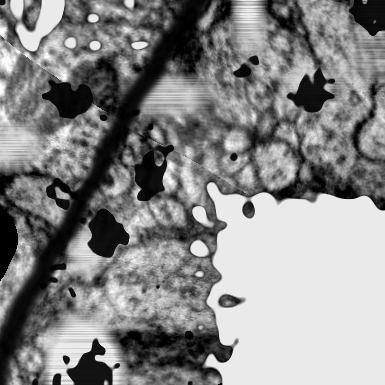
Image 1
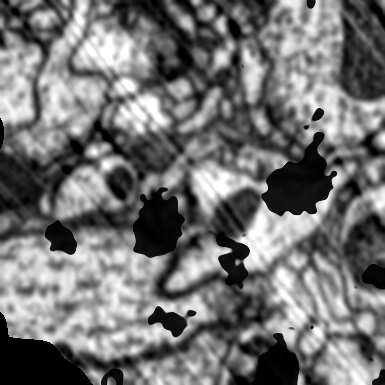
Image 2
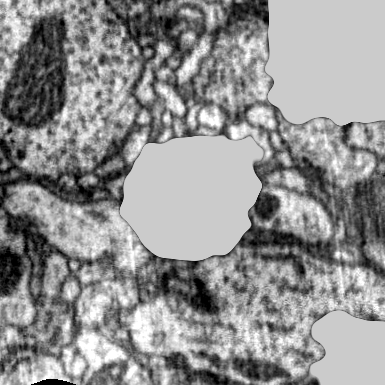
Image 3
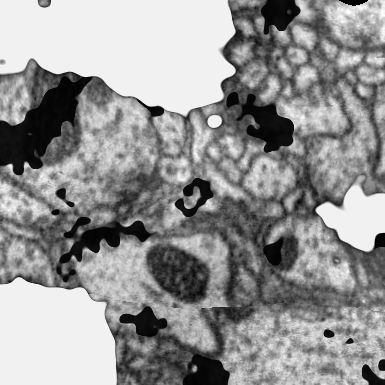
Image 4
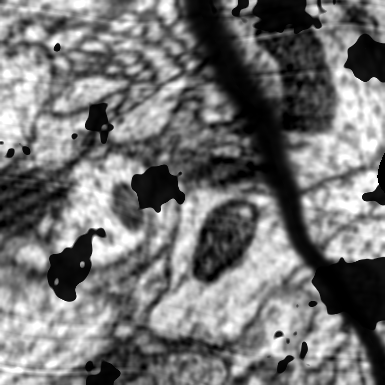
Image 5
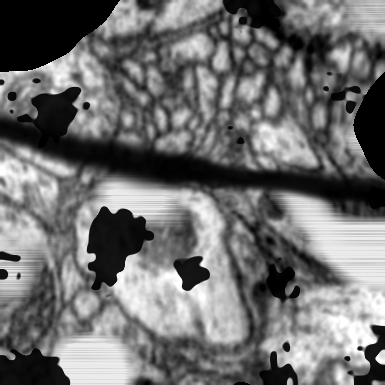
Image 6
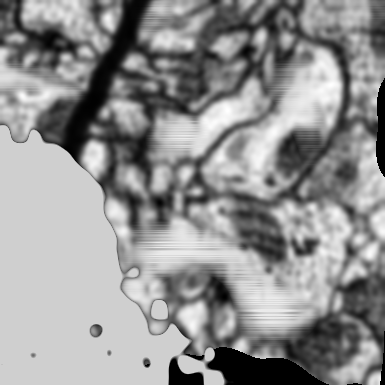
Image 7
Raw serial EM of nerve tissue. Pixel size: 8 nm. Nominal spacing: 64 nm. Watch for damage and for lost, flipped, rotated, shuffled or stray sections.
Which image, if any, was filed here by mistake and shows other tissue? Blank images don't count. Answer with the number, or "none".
7

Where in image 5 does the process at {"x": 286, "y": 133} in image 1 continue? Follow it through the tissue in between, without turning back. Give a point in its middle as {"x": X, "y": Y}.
{"x": 112, "y": 102}

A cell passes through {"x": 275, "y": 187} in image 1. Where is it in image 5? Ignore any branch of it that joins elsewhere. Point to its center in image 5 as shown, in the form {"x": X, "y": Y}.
{"x": 145, "y": 119}

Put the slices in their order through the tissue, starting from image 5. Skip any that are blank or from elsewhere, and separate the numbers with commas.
5, 6, 4, 2, 3, 1

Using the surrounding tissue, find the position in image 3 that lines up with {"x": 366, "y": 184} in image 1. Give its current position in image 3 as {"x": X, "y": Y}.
{"x": 344, "y": 173}

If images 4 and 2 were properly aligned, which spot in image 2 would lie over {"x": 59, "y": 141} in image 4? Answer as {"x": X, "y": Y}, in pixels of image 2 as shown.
{"x": 361, "y": 75}

